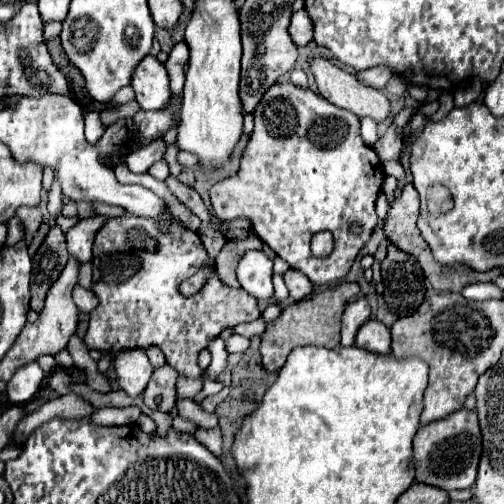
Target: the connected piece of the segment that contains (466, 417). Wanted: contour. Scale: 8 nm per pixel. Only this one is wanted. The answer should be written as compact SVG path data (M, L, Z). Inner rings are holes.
M458 410L444 420L436 420L428 426L420 426L414 436L416 482L428 484L446 492L470 488L476 480L480 450L482 450L482 438L480 438L476 412Z

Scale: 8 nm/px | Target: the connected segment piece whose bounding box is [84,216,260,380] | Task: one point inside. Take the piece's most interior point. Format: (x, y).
(137, 267)

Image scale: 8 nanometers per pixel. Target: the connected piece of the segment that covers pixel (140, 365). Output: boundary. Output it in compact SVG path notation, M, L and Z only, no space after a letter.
M130 350L116 354L114 368L118 374L118 384L128 396L140 396L148 386L152 376L152 366L142 350Z

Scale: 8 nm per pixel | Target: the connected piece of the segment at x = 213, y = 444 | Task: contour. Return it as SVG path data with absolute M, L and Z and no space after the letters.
M198 428L194 432L194 438L206 446L214 456L220 456L222 452L222 438L220 438L220 428L210 428L210 430L204 430L204 428Z

